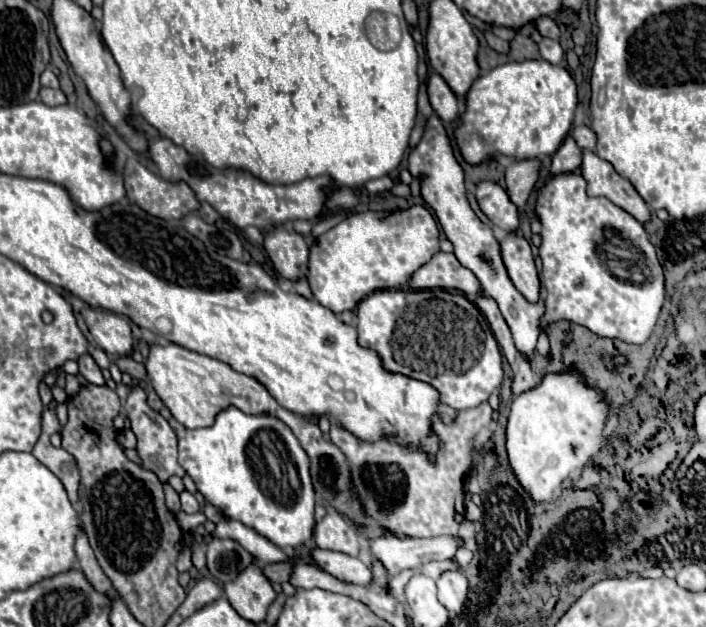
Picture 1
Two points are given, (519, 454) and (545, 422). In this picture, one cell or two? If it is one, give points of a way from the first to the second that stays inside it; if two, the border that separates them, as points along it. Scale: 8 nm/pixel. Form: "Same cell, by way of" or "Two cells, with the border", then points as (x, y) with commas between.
Same cell, by way of (525, 448)

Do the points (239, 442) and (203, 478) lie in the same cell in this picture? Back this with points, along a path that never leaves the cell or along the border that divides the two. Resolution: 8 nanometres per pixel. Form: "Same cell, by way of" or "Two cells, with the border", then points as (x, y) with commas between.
Same cell, by way of (223, 455)

